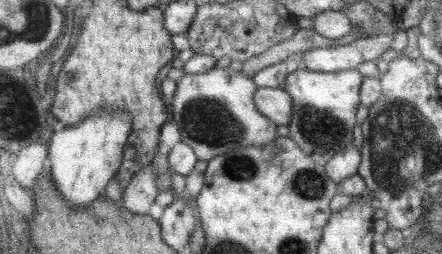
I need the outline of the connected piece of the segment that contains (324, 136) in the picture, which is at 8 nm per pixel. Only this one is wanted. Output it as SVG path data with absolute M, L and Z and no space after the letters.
M299 68L285 78L283 90L288 94L293 114L287 128L289 138L318 165L331 160L332 153L351 144L351 130L355 122L355 110L360 105L359 85L364 76L357 69L337 72L315 72Z

